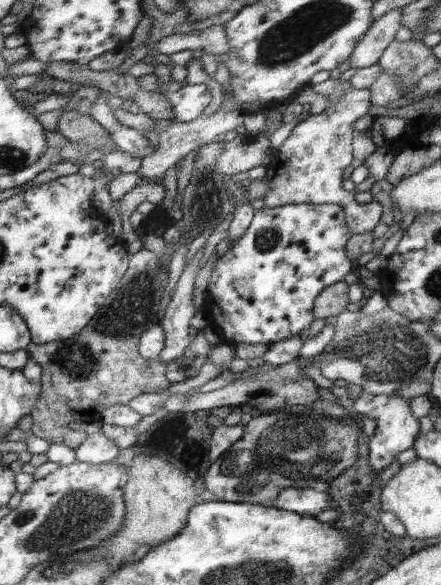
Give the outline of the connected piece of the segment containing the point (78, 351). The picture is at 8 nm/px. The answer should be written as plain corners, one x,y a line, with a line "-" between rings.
165,241
163,253
157,255
151,250
142,249
129,258
128,270
122,280
103,302
100,310
92,317
92,320
78,334
44,344
34,344
27,348
28,354
42,368
43,382
42,393
30,412
33,418
32,433
50,442
62,444
76,451
86,440
87,435
81,430
68,428
70,423
88,423
90,420
98,420
102,411
115,405
128,405
140,394
160,393
168,390
171,383
166,379
167,362
162,359
153,362
146,360
139,354
138,343
143,332
150,327
160,324
162,278
165,270
169,268
169,262
173,254
173,248

